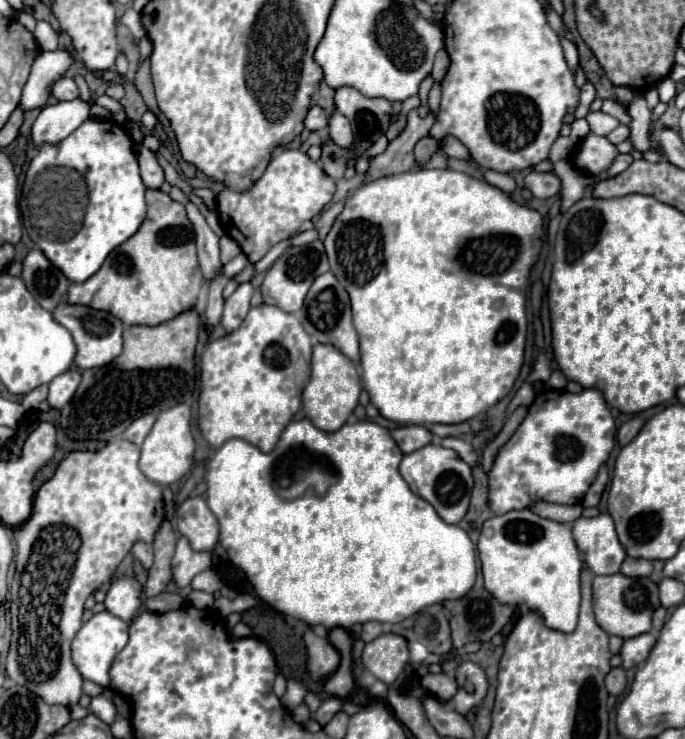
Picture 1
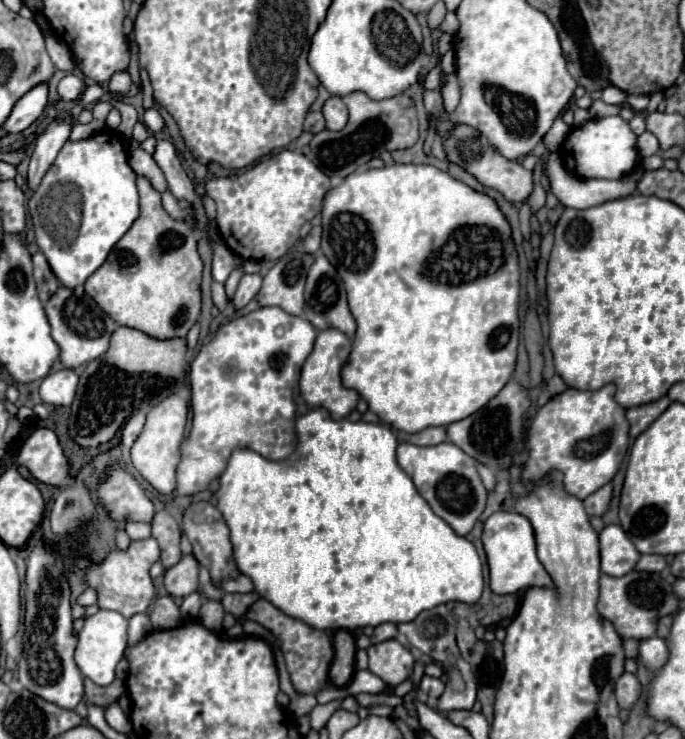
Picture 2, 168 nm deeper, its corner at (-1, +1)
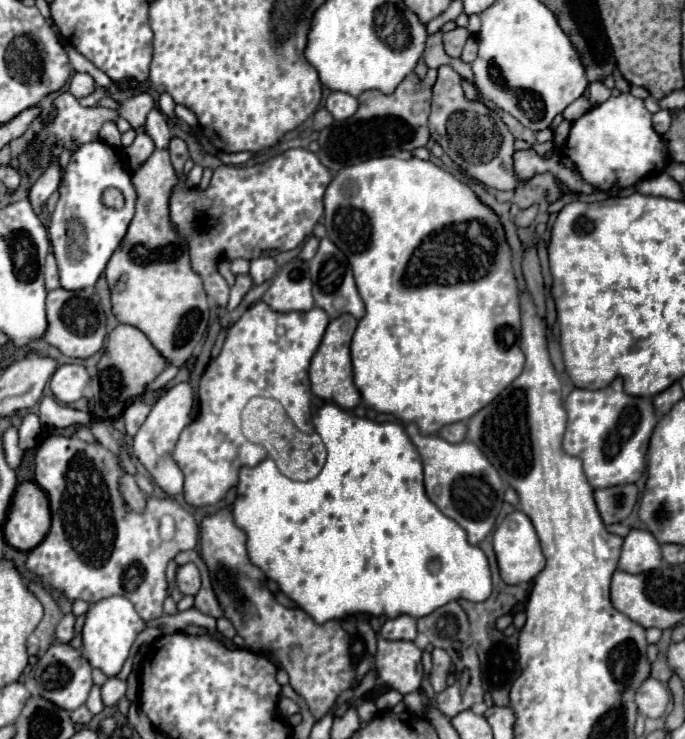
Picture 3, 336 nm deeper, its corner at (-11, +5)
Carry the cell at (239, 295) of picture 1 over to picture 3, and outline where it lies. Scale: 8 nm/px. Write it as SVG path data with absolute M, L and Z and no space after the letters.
M256 258L250 262L250 278L254 280L254 286L260 286L268 282L276 274L278 266L274 258Z

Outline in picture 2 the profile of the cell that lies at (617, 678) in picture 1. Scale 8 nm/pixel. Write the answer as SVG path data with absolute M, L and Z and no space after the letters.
M626 672L616 682L616 700L618 700L620 708L624 708L624 710L630 710L636 704L636 700L640 698L640 692L642 692L642 686L634 674Z

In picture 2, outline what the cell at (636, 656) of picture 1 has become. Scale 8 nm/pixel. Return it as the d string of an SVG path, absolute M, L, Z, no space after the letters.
M652 636L648 640L640 642L640 654L638 660L650 670L650 672L658 672L662 668L662 664L666 664L668 660L668 646L666 640Z

